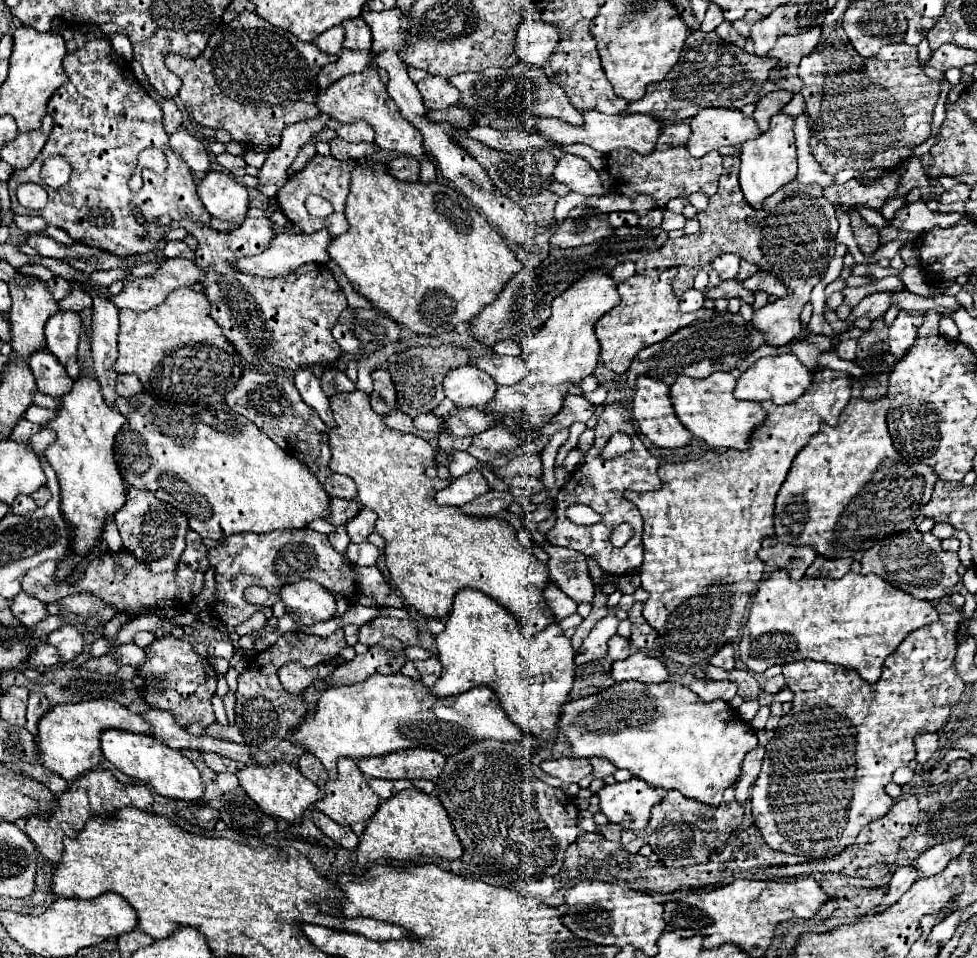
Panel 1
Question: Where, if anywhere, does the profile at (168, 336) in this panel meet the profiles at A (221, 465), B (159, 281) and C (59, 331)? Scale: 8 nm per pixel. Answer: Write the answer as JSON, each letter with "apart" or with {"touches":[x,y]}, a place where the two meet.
{"A":{"touches":[181,403]},"B":{"touches":[157,305]},"C":"apart"}

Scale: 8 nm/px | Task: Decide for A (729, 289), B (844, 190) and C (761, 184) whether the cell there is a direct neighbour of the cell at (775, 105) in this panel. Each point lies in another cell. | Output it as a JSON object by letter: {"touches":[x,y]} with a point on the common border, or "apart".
{"A":"apart","B":"apart","C":{"touches":[769,121]}}

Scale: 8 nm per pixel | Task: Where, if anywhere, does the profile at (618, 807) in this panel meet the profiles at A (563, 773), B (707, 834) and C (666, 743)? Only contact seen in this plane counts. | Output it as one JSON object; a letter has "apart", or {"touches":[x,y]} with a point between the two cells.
{"A":"apart","B":{"touches":[651,809]},"C":{"touches":[644,781]}}

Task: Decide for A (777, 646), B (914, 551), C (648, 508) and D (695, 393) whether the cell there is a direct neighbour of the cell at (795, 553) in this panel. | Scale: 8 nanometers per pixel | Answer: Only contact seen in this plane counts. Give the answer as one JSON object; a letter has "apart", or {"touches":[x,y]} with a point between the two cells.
{"A":{"touches":[789,575]},"B":"apart","C":{"touches":[761,544]},"D":"apart"}

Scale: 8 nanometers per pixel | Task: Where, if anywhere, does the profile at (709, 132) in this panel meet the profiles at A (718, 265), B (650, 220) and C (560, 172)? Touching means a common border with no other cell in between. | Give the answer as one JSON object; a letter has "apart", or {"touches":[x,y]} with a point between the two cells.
{"A":"apart","B":"apart","C":"apart"}

